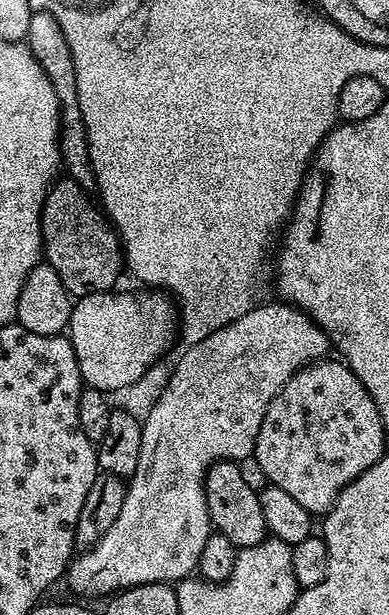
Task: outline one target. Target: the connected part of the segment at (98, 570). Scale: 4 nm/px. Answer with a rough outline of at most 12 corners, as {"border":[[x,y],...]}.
{"border":[[283,302],[183,349],[114,526],[68,565],[108,598],[196,572],[204,479],[325,359]]}

